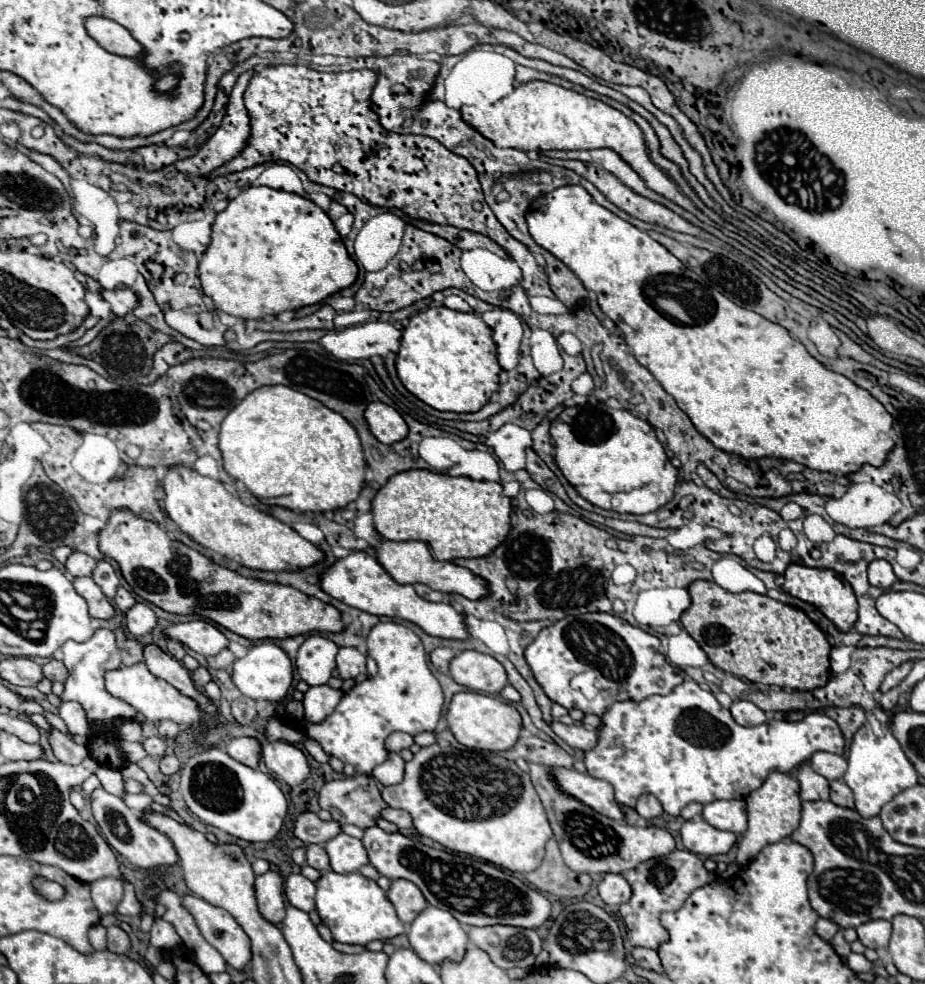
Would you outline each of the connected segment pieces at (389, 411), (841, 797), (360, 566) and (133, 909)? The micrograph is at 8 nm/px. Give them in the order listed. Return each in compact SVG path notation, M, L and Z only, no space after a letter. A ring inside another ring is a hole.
M371 402L365 410L365 420L373 436L383 444L393 444L407 436L407 424L401 414L383 402Z
M833 780L829 786L831 786L831 802L835 802L843 808L853 808L853 792L845 782Z
M351 552L349 556L335 560L335 564L329 566L321 574L319 586L329 596L333 596L353 608L359 608L359 610L375 614L375 616L391 616L391 618L409 620L409 622L421 626L431 636L453 638L453 640L463 640L469 636L465 630L465 624L463 624L463 614L459 614L451 604L429 602L429 600L417 596L415 588L409 584L397 584L373 554Z
M125 882L125 910L119 910L121 914L141 914L141 904L135 898L133 886Z

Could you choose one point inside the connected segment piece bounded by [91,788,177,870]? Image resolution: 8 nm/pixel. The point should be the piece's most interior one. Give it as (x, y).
(142, 845)

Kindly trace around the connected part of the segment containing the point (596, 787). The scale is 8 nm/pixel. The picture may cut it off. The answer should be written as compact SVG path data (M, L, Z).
M557 768L553 770L553 778L561 792L567 796L583 802L585 806L597 810L603 816L609 816L613 820L621 820L623 812L613 796L613 788L605 780L597 780L589 774L577 772L573 768Z

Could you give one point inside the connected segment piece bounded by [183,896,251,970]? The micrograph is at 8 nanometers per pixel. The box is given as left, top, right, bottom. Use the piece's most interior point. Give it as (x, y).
(218, 927)

